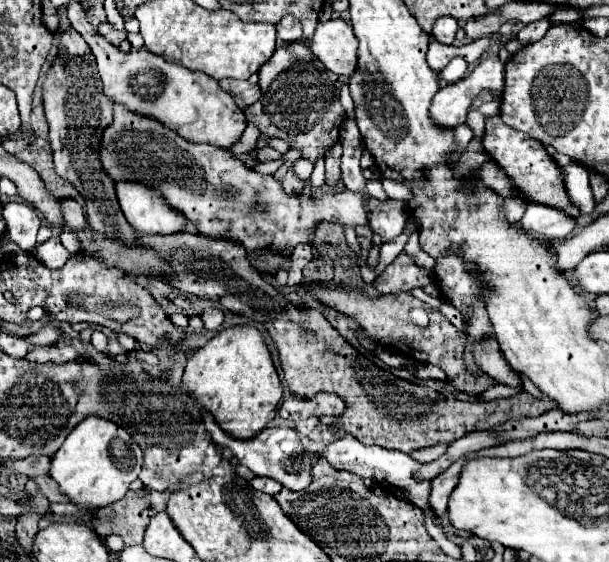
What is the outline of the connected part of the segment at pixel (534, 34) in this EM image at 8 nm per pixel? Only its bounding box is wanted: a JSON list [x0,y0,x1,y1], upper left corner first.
[516,16,554,44]

